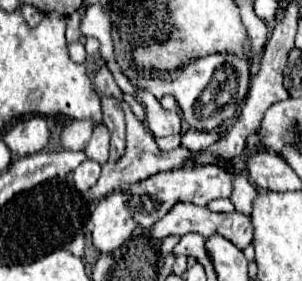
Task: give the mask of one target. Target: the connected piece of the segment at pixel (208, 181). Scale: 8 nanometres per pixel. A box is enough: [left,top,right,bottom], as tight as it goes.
[129,165,235,227]

